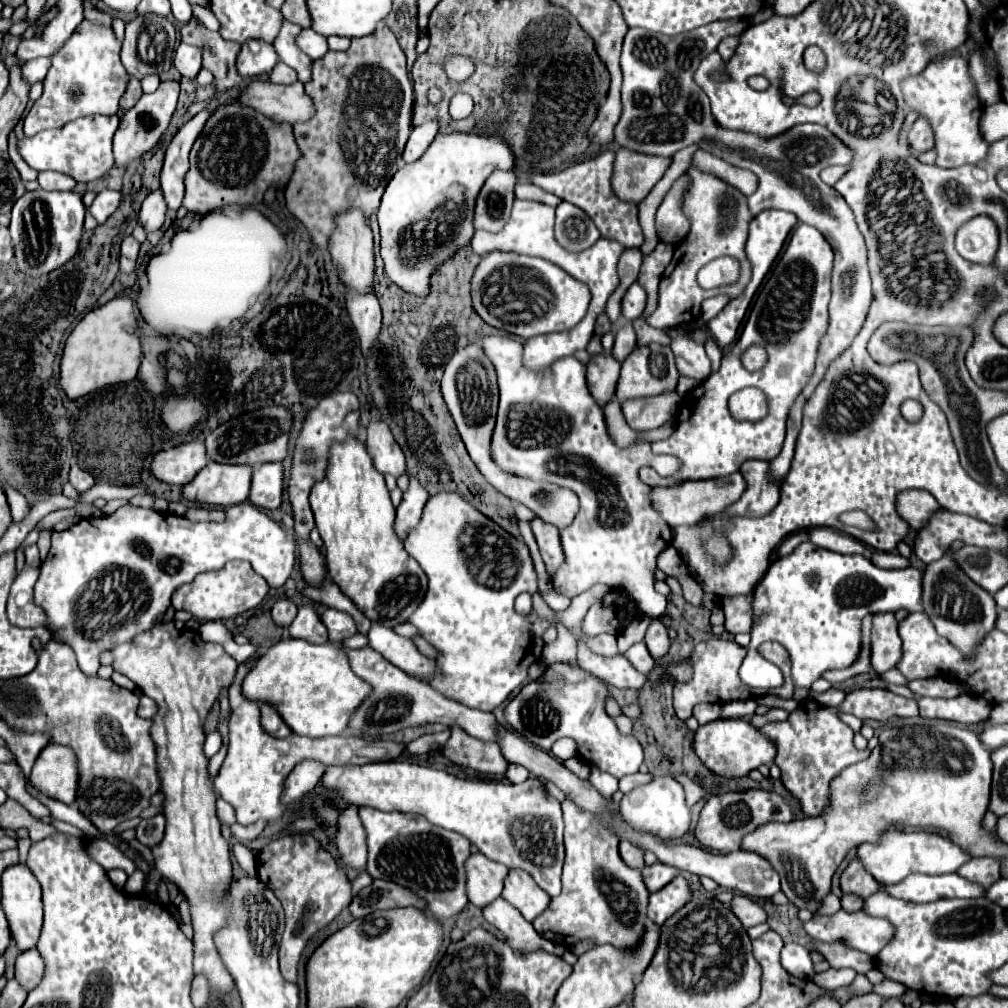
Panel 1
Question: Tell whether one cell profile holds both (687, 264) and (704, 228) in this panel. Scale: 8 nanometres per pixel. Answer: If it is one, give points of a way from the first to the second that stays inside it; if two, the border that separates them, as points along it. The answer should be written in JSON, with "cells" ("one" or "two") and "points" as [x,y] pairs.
{"cells":"one","points":[[694,246]]}

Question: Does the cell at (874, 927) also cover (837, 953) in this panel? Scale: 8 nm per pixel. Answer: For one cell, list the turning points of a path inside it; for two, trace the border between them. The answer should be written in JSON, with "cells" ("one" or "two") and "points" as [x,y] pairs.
{"cells":"two","points":[[813,941],[827,943],[844,943],[844,946],[852,948],[852,950],[859,950],[860,952],[866,953],[873,959]]}

